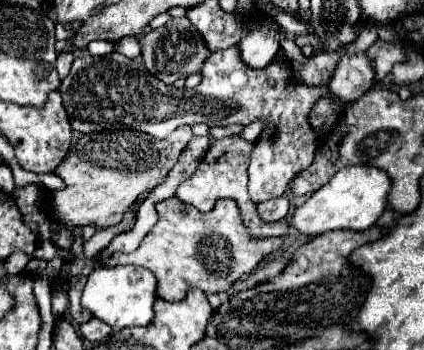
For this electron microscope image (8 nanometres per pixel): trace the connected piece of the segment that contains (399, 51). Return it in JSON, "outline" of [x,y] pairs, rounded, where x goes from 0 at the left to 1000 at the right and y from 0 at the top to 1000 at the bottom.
{"outline":[[[889,114],[870,143],[866,160],[875,160],[880,183],[884,183],[884,206],[889,206],[889,229],[903,234],[917,223],[927,183],[936,177],[955,177],[955,143],[936,126],[913,126],[903,114]]]}

